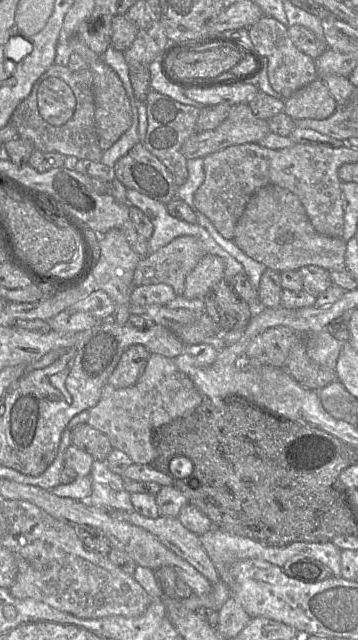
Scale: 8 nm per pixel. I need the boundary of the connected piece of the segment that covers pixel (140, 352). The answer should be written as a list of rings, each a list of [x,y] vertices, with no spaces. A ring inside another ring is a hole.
[[[143,345],[130,346],[121,356],[116,368],[108,378],[115,388],[133,386],[144,371],[150,352]]]

